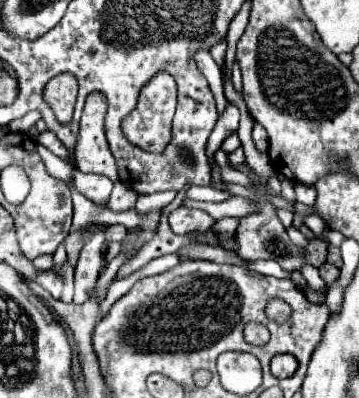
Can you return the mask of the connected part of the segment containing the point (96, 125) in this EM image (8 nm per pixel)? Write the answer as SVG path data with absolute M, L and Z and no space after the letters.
M88 96L76 142L76 166L80 172L102 174L108 176L112 182L118 182L118 170L114 166L114 156L106 140L104 118L106 100L98 100L98 96Z

